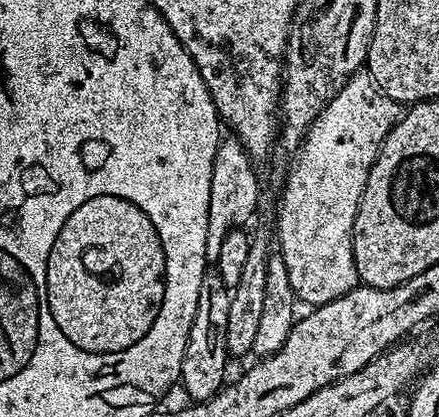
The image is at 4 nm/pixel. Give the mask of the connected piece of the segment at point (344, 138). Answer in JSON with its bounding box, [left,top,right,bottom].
[277,72,404,308]

